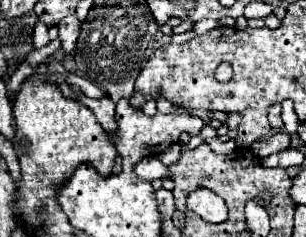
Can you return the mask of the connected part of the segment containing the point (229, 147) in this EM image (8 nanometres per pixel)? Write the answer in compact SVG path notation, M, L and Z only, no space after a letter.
M214 137L206 141L206 143L211 147L213 151L217 154L229 155L232 154L236 149L236 142L230 139L227 142L222 142L221 140L217 140L219 137Z

